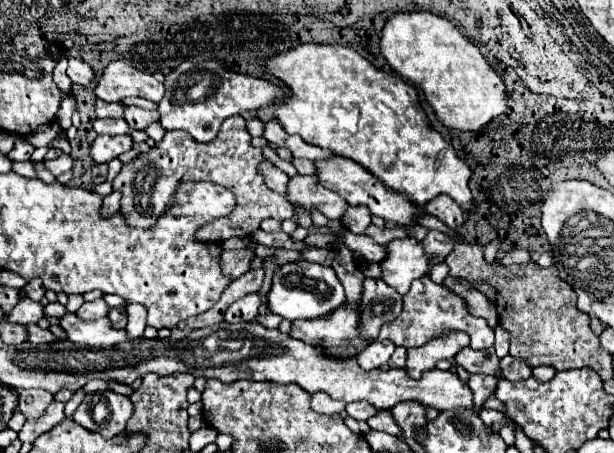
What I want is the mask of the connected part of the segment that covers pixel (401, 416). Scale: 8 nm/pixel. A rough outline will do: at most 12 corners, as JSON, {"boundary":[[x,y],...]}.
{"boundary":[[402,401],[392,409],[404,437],[426,425],[426,407]]}

